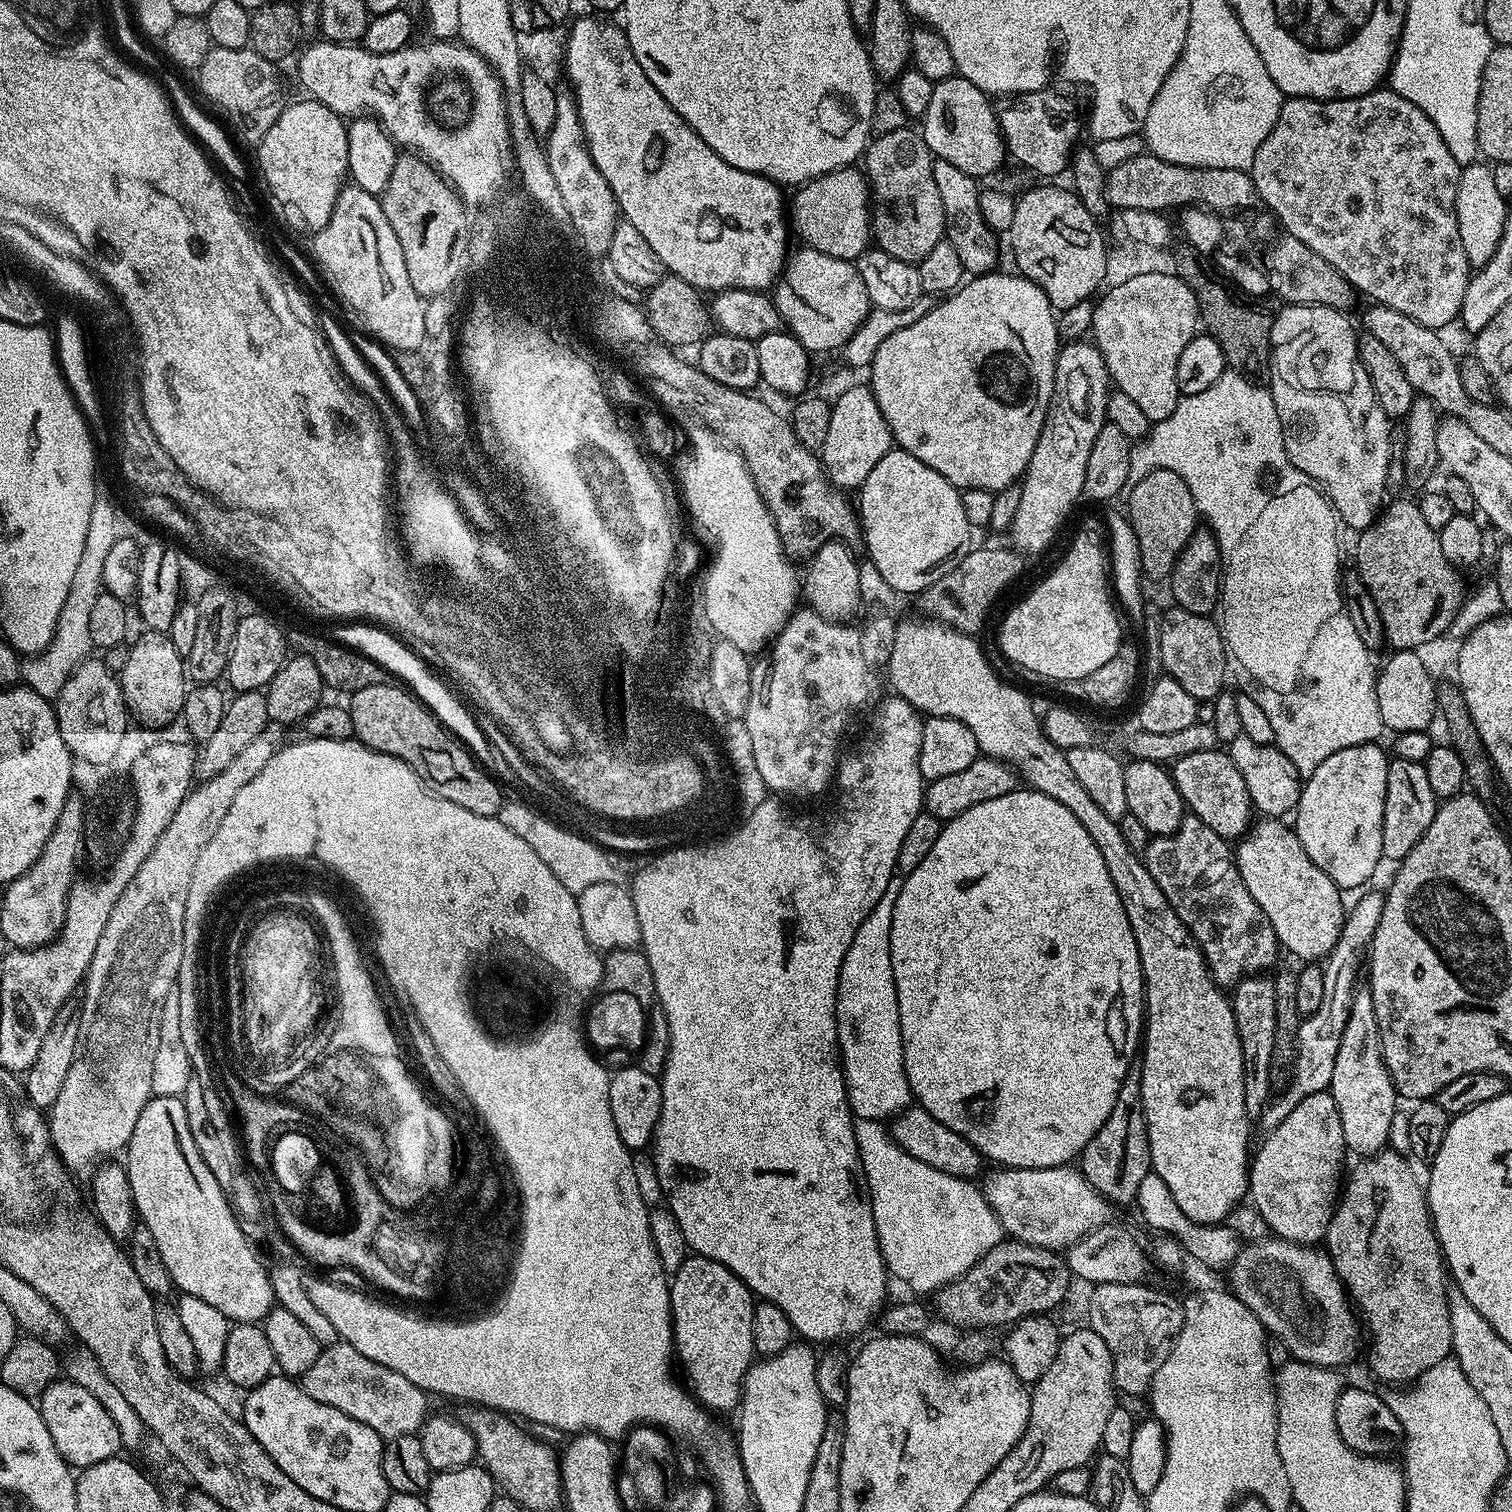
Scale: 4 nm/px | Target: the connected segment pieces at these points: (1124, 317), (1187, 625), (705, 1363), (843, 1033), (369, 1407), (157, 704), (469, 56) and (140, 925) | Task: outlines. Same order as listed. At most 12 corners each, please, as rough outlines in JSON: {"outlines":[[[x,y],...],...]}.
{"outlines":[[[1142,270],[1095,301],[1109,381],[1150,422],[1178,406],[1196,291]],[[1179,606],[1160,617],[1163,671],[1197,702],[1225,691],[1220,625]],[[722,1262],[671,1277],[674,1356],[705,1409],[737,1407],[754,1297]],[[894,878],[846,950],[836,1038],[856,1120],[914,1100],[890,966]],[[327,1345],[298,1383],[382,1438],[419,1433],[429,1393]],[[141,631],[118,674],[131,719],[184,710],[186,664],[167,632]],[[463,42],[310,45],[296,72],[371,114],[465,205],[514,172],[505,88]],[[275,751],[201,781],[110,910],[54,1148],[127,1149],[153,1097],[194,866]]]}

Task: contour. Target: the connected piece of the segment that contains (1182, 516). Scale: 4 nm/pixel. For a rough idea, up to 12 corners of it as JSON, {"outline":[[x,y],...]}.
{"outline":[[1153,468],[1127,496],[1140,571],[1167,581],[1198,530],[1190,486]]}

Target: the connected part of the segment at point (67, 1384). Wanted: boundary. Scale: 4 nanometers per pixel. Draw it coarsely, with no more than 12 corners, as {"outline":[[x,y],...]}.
{"outline":[[58,1378],[38,1407],[73,1469],[122,1445],[102,1402]]}

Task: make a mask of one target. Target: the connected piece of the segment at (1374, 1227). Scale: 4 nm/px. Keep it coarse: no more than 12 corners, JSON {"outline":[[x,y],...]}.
{"outline":[[1347,1173],[1326,1251],[1407,1386],[1452,1356],[1450,1276],[1421,1177]]}

